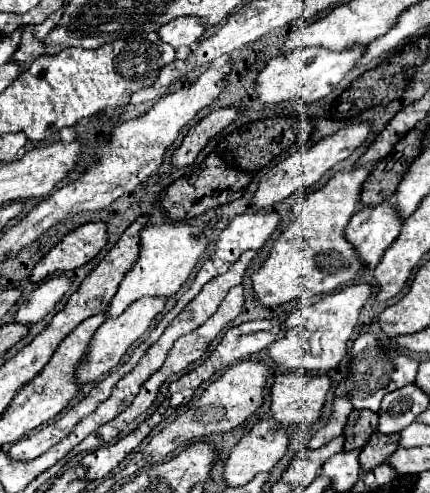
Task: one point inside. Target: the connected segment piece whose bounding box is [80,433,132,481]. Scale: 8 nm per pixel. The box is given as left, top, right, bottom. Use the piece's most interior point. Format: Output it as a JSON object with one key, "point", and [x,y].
{"point":[98,463]}

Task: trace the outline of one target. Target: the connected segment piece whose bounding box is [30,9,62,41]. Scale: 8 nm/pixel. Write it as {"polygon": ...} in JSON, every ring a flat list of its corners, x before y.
{"polygon":[[58,9,56,13,52,13,44,23,38,23,38,25,30,25,32,27,32,33,38,41,44,41,48,37,48,33,56,27,56,23,60,21,60,15,62,15,62,9]]}

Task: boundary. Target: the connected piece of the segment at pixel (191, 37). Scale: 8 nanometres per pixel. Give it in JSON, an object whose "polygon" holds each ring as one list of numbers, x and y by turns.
{"polygon":[[180,17,162,25,158,29,158,35,164,43,170,43,174,49,178,49,182,45,192,45,194,41,198,41,204,35,204,31,206,31,206,25,202,23,202,19]]}

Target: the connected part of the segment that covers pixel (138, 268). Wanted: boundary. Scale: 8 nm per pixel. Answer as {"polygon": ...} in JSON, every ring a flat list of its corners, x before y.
{"polygon":[[166,223,160,227,148,227,140,233,140,253,132,269,120,281,116,295,112,297,106,319,120,317,134,301,142,297,170,297,174,295,192,273,200,255,206,249,206,239,200,229,190,227,186,223]]}

